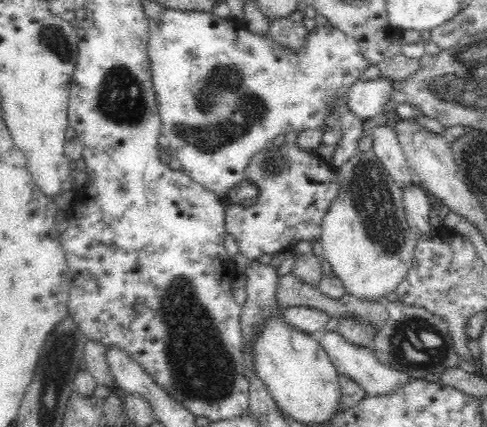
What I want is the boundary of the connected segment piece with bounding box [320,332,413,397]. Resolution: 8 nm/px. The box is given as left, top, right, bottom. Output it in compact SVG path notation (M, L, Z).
M326 332L321 340L321 346L327 353L338 374L344 375L348 380L356 382L364 390L364 397L386 396L395 393L404 384L408 384L413 377L411 373L404 373L382 364L372 348L360 347L347 342L337 332Z

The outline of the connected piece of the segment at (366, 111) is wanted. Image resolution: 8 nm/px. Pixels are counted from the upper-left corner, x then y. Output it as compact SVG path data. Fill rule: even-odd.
M385 76L356 81L347 92L347 106L358 116L368 120L392 107L393 81Z

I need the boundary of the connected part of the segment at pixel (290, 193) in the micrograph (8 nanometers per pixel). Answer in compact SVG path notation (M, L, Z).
M272 142L260 156L252 158L245 173L259 189L255 205L227 203L224 208L224 230L233 236L242 256L253 260L262 254L289 251L300 240L313 243L320 239L322 216L338 196L340 183L336 170L318 157L315 150L301 151L296 142L285 142L276 148Z

